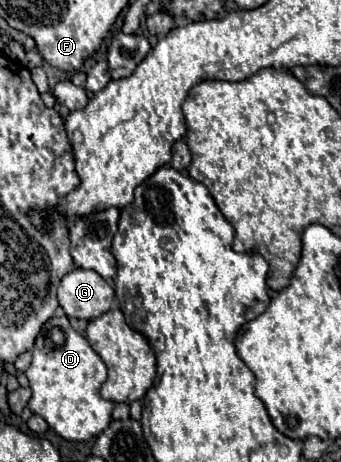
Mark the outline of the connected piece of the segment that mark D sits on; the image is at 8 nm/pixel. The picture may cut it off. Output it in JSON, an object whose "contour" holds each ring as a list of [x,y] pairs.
{"contour":[[[58,310],[58,314],[42,326],[26,376],[32,388],[28,408],[42,416],[48,426],[64,440],[86,442],[108,428],[114,404],[100,396],[100,386],[106,380],[106,366],[102,358],[90,348],[88,340],[70,326],[68,316],[62,314],[62,310]]]}

